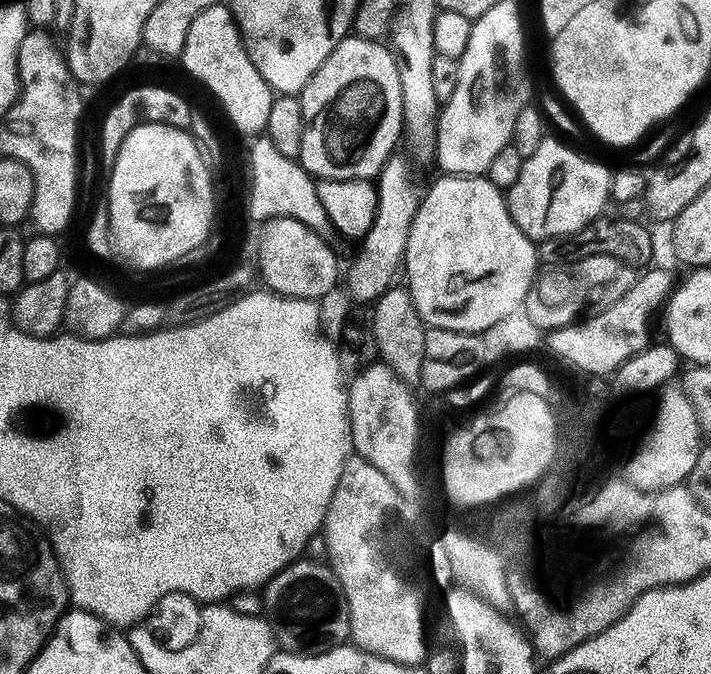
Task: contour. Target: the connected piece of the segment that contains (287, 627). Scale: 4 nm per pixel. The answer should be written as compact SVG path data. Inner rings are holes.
M301 558L273 576L263 592L264 604L268 607L267 619L279 629L283 643L285 640L288 643L285 645L291 651L305 656L317 656L349 643L352 631L346 594L342 590L342 582L338 582L335 572L327 563L320 563L313 558Z

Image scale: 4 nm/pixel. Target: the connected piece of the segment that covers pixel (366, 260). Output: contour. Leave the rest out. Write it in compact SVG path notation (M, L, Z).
M393 154L381 170L375 181L378 194L378 210L374 214L374 222L362 241L362 250L348 276L346 291L353 301L360 304L375 305L380 295L393 287L394 272L398 272L404 262L406 238L410 234L410 226L416 217L416 207L420 205L422 196L416 193L416 180L412 177L412 168L408 165L407 155Z

